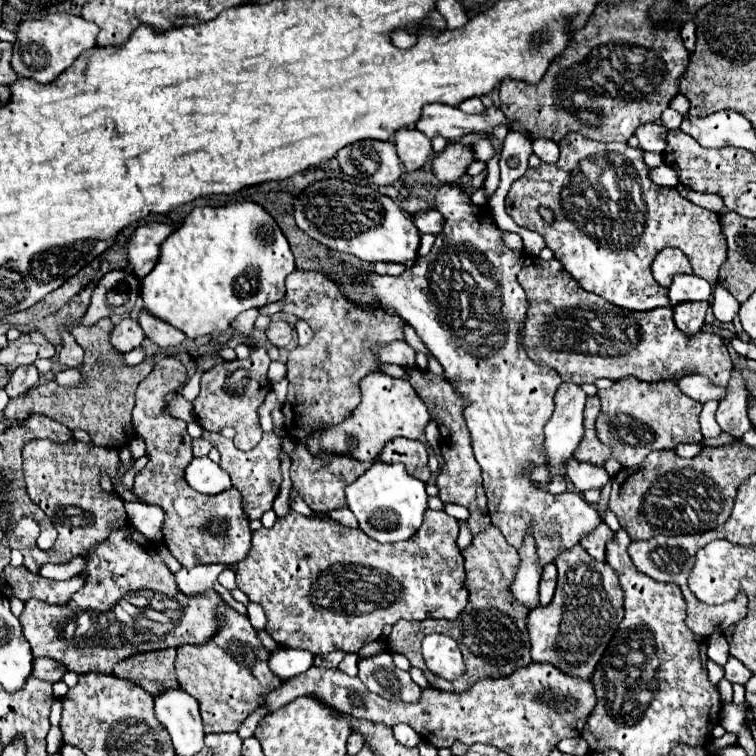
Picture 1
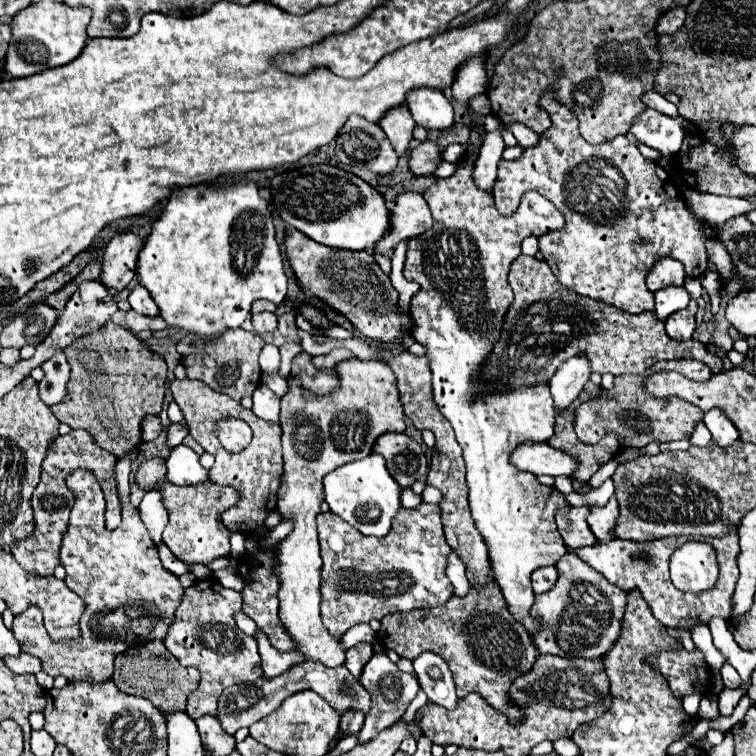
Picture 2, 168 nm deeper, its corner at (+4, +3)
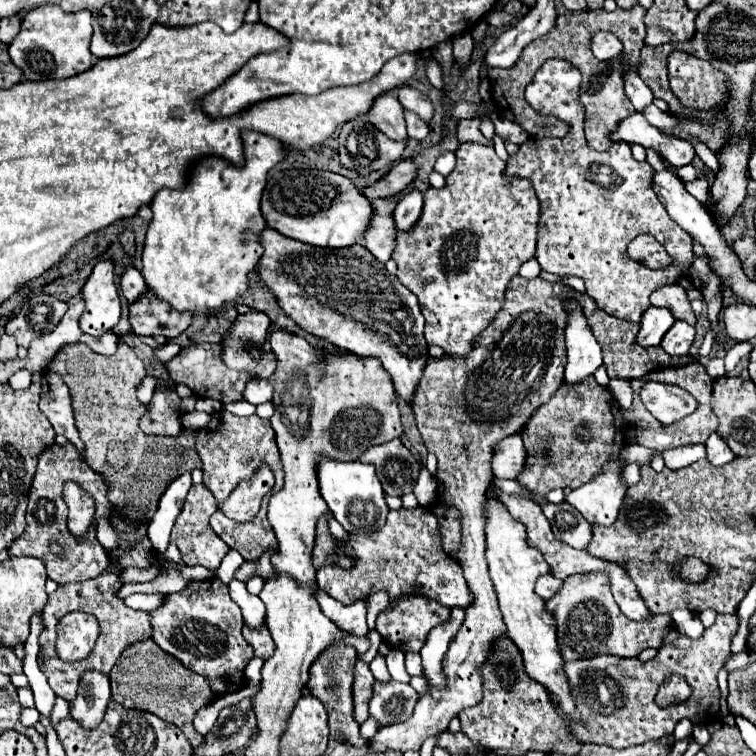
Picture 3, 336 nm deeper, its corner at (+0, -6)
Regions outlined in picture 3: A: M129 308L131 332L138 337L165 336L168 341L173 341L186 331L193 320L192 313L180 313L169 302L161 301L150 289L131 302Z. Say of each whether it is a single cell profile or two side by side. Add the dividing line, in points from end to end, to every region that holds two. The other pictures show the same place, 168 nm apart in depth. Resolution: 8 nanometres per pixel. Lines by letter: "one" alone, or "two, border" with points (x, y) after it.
A: one

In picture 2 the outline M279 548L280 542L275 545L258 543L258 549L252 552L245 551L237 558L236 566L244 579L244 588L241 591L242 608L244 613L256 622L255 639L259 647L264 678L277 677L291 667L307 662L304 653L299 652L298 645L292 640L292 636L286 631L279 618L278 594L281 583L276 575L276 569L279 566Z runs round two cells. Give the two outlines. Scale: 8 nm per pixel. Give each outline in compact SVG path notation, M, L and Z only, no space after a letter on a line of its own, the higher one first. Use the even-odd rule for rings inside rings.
M280 542L275 545L261 545L258 543L258 549L255 551L245 551L243 555L237 558L237 570L244 579L244 588L241 596L243 599L242 608L244 613L256 622L257 628L262 630L265 636L269 637L272 648L278 651L291 652L297 651L298 645L292 640L292 636L279 618L279 598L280 579L276 575L277 566L279 566L279 548Z
M259 628L256 629L255 639L259 647L264 678L277 677L291 667L307 662L304 653L299 652L299 650L283 652L272 648L269 637L265 636Z

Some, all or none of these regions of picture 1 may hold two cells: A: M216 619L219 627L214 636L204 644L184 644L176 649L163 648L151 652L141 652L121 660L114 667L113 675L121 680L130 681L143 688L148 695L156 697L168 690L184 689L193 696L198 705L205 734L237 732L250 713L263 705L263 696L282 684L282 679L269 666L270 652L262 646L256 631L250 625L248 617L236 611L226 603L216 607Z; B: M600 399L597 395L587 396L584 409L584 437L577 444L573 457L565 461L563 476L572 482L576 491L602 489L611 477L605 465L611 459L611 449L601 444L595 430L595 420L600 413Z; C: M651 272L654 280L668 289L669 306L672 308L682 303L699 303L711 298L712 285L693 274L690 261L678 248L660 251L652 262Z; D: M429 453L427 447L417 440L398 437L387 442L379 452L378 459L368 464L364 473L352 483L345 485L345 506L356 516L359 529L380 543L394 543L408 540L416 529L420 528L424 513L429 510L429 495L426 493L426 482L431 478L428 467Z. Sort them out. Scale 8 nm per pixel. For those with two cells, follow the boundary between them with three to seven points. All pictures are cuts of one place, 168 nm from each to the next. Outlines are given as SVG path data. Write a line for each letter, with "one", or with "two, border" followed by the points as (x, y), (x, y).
A: two, border (176, 649), (174, 671), (177, 682), (182, 688)
B: two, border (572, 457), (581, 462), (588, 461), (596, 466), (604, 467)
C: two, border (692, 273), (677, 274), (671, 280), (668, 288)
D: two, border (378, 459), (387, 463), (399, 462), (409, 475), (421, 479), (425, 483)

